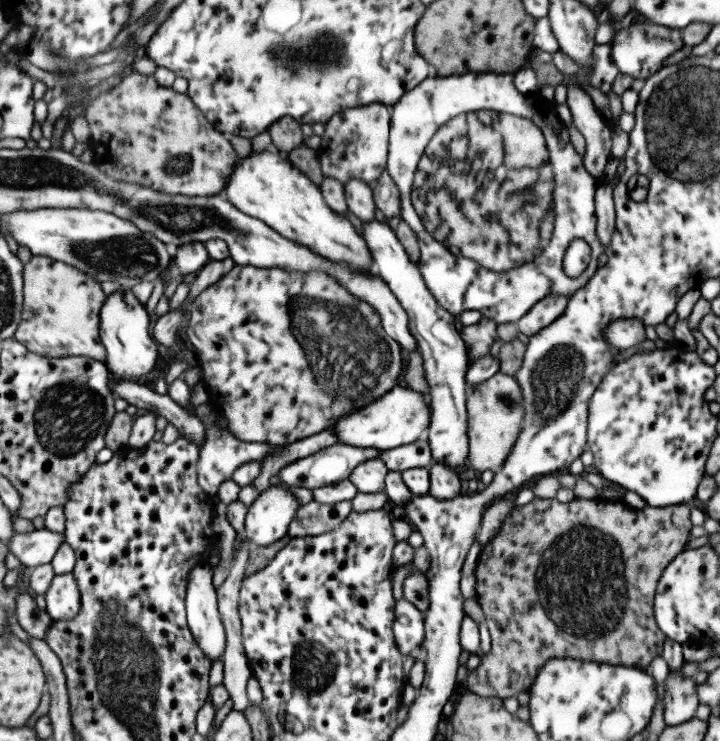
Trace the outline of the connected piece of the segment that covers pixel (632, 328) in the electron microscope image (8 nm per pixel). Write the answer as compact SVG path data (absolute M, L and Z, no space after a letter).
M640 319L613 320L605 328L605 339L617 349L626 350L646 340L645 324Z

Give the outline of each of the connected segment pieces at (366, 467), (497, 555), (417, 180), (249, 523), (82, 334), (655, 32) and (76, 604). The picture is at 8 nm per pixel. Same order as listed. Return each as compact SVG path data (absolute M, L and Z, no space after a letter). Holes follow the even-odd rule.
M366 460L354 467L348 480L360 493L378 493L385 490L388 471L389 468L382 460Z
M535 497L528 504L519 509L518 513L508 516L502 523L499 533L483 547L480 558L475 568L476 594L474 598L480 603L490 640L485 649L480 653L480 664L467 673L468 688L480 697L494 697L505 700L509 697L517 697L520 693L530 692L533 680L538 669L546 660L556 656L570 656L585 661L602 661L613 665L635 666L648 668L654 657L662 654L665 634L658 628L653 613L653 602L657 584L666 565L670 564L676 556L688 549L688 541L692 539L690 533L692 522L690 521L690 509L685 503L666 507L653 507L646 504L638 509L626 505L624 502L600 499L574 499L566 504L558 502L555 498L542 499Z
M468 73L462 76L446 77L431 75L421 84L403 94L401 99L389 108L389 113L391 121L389 145L387 146L387 167L385 170L388 171L399 190L401 200L400 218L410 225L410 228L417 236L419 249L421 250L421 257L417 266L422 273L428 290L442 308L445 308L453 315L460 315L464 310L476 309L484 317L494 320L497 324L517 322L543 298L551 294L567 294L571 297L596 274L596 270L599 269L598 258L600 258L600 254L605 252L605 246L600 242L596 232L595 192L598 187L597 179L584 168L583 157L570 143L568 128L560 120L560 116L556 111L556 104L553 101L545 101L537 94L522 94L514 85L514 75L512 73ZM512 208L522 208L522 212L528 212L528 214L522 214L522 218L516 218L516 214L520 214L520 210L514 212ZM574 238L586 240L592 249L589 265L576 278L566 276L563 269L563 258L566 249Z
M270 486L269 490L257 494L253 503L248 507L244 521L243 536L258 547L266 547L283 536L289 531L289 524L294 520L300 503L295 496L284 488Z
M32 254L32 258L26 265L23 265L23 309L21 314L21 321L18 325L18 328L15 330L14 338L20 343L23 344L30 352L40 356L52 357L52 358L60 358L70 356L86 356L87 358L92 358L94 360L99 360L103 362L105 365L107 364L107 352L104 346L104 343L101 341L99 337L99 326L100 326L100 311L102 308L102 304L106 300L106 294L101 287L101 281L96 280L94 277L86 274L82 270L78 270L75 266L70 266L65 262L60 262L59 260L52 260L49 256L34 256Z
M635 23L620 30L611 45L614 64L622 74L633 77L638 83L644 82L652 74L663 68L662 61L670 54L684 48L681 29L668 28L649 23Z
M72 573L54 575L45 596L45 611L54 621L73 619L80 610L81 596Z

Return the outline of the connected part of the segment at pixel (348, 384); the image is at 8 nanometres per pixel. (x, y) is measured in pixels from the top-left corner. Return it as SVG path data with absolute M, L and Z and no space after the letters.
M235 264L228 273L216 283L208 286L191 302L187 319L186 336L188 340L191 340L198 366L202 369L200 381L204 382L208 389L207 402L214 408L214 411L224 414L228 421L227 430L236 436L236 439L245 442L267 443L276 448L326 431L332 425L336 425L338 418L348 415L348 412L352 410L358 410L360 406L370 404L372 400L392 390L398 385L398 378L406 365L404 348L387 335L376 309L350 295L349 290L337 278L330 276L322 269L303 273L284 267L258 268Z

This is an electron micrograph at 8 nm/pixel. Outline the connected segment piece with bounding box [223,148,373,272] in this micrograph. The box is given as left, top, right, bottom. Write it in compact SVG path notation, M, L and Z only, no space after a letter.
M267 148L262 152L256 152L252 149L251 155L239 159L234 172L230 175L229 182L226 183L223 195L240 212L260 219L284 238L293 240L302 246L307 246L312 252L332 262L345 262L352 268L367 270L367 272L372 271L373 258L364 237L356 231L348 218L340 216L340 214L329 208L319 186L314 184L301 170L298 170L291 163L291 160L286 160L284 154L277 149Z

